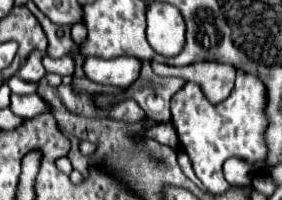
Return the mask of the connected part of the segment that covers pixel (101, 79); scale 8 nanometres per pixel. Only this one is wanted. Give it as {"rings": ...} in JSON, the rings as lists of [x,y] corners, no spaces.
{"rings":[[[87,57],[83,63],[85,77],[99,85],[113,85],[113,87],[129,87],[141,69],[141,61],[135,57],[115,57],[115,59],[101,59],[101,57]]]}

